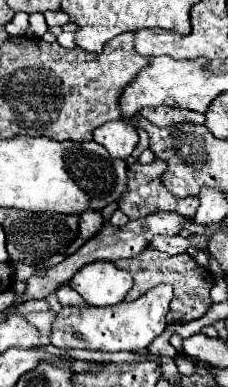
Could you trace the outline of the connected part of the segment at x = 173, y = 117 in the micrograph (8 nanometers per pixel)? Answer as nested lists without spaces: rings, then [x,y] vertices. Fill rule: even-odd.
[[[169,106],[145,108],[145,110],[141,110],[141,116],[161,128],[175,126],[181,122],[189,122],[189,124],[203,124],[205,122],[205,114],[197,114],[191,110],[177,110],[177,108],[169,108]]]

